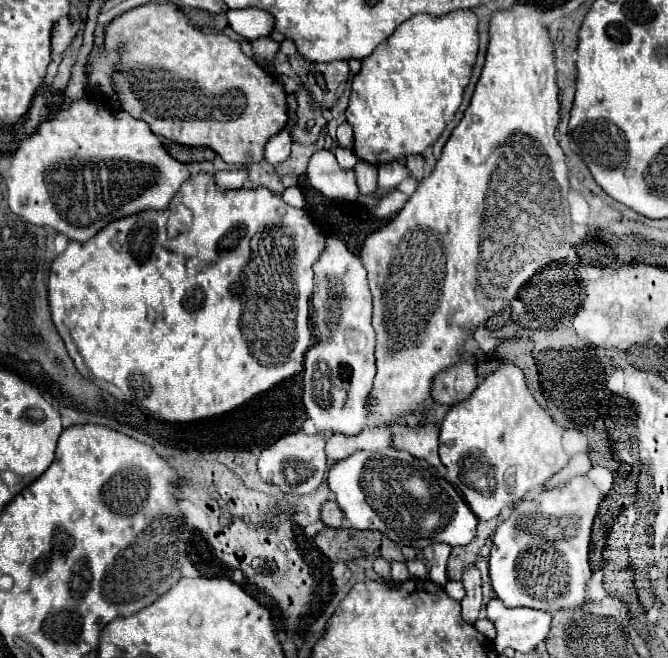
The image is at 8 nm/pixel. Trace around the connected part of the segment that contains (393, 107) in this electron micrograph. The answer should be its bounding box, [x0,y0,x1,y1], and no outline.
[345,10,479,164]

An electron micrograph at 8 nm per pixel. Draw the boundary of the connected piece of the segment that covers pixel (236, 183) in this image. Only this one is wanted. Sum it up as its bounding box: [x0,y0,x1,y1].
[215,168,249,188]

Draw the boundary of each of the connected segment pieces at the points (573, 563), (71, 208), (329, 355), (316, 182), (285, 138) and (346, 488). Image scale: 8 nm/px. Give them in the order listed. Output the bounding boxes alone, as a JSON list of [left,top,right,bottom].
[[489,476,605,612],[5,92,189,242],[303,236,375,436],[307,150,359,202],[265,130,291,164],[327,448,477,550]]

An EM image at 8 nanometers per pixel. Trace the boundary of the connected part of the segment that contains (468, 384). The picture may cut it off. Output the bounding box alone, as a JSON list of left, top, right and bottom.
[433,362,477,408]

